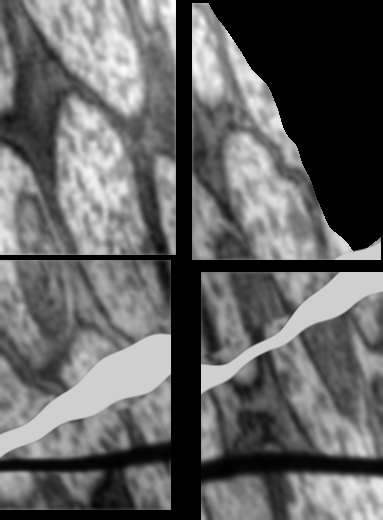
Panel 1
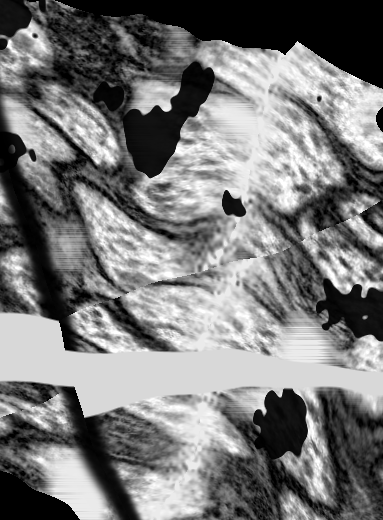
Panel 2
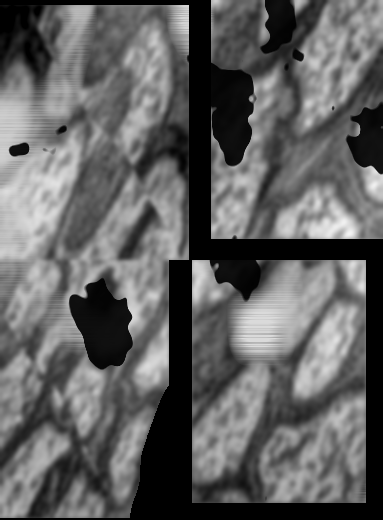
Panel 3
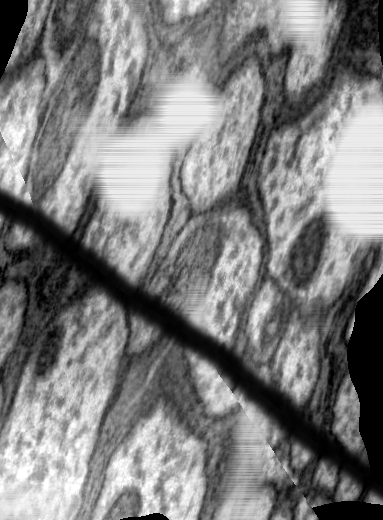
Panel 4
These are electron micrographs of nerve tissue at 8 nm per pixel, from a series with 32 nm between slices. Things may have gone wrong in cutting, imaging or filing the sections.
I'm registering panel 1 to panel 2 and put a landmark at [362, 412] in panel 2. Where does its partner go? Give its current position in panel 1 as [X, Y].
[20, 155]

